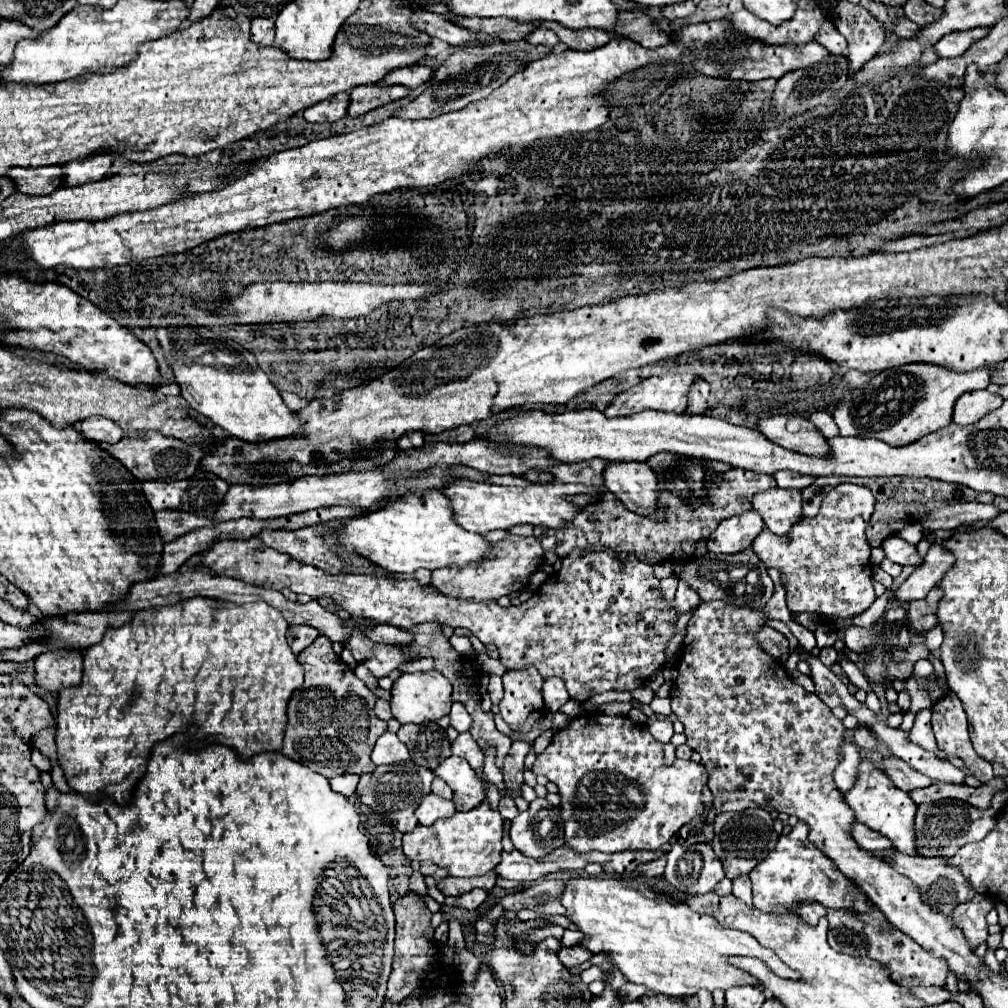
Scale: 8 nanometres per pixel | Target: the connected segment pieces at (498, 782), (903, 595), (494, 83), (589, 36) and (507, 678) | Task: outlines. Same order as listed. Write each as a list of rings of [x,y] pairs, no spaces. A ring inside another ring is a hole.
[[[488,745],[482,749],[484,751],[484,777],[488,783],[494,783],[498,789],[500,789],[500,795],[504,797],[504,789],[502,789],[502,773],[498,771],[498,767],[494,765],[494,759],[492,759],[492,753],[494,753],[494,747]]]
[[[938,543],[928,549],[924,563],[916,567],[916,571],[898,587],[896,601],[900,605],[908,605],[914,599],[924,599],[928,591],[940,583],[944,573],[954,565],[952,553],[944,553]]]
[[[492,55],[490,59],[486,59],[484,63],[478,63],[474,69],[456,75],[456,77],[448,77],[444,81],[432,81],[422,95],[418,95],[414,101],[408,103],[408,107],[400,107],[394,111],[394,117],[400,119],[422,119],[422,117],[436,117],[436,115],[444,115],[450,111],[458,111],[462,107],[466,107],[472,101],[484,99],[486,95],[490,95],[496,87],[500,87],[508,77],[512,77],[516,71],[524,69],[526,63],[522,63],[518,57],[510,57],[510,55]]]
[[[544,21],[542,27],[546,29],[552,29],[558,39],[568,47],[568,49],[576,49],[576,51],[588,51],[588,49],[596,49],[596,47],[602,47],[606,45],[612,35],[608,35],[606,31],[600,31],[600,29],[582,29],[582,31],[572,31],[572,29],[566,29],[558,23],[550,23],[550,21]]]
[[[536,667],[508,669],[502,675],[504,697],[500,701],[500,715],[512,731],[528,733],[534,723],[546,713],[542,699],[542,675]]]

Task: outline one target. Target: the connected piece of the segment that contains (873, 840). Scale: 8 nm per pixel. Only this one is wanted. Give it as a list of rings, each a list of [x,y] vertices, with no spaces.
[[[852,823],[852,839],[860,849],[866,851],[884,851],[884,855],[888,855],[888,851],[894,851],[892,843],[888,843],[884,835],[876,835],[876,831],[864,827],[862,823]]]

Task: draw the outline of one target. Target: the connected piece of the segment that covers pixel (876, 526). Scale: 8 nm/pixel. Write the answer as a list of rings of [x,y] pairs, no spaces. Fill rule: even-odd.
[[[858,477],[854,479],[854,483],[870,487],[870,491],[876,497],[876,509],[866,527],[866,537],[868,537],[870,547],[878,547],[888,535],[902,531],[906,525],[918,523],[936,507],[944,507],[944,505],[960,503],[960,501],[982,501],[982,503],[994,501],[992,493],[976,493],[970,487],[956,485],[956,483],[944,483],[944,481],[930,479],[930,477],[880,477],[880,479]]]

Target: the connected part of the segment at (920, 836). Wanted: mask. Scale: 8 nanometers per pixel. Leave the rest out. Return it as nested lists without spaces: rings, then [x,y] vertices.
[[[960,799],[924,803],[916,811],[916,847],[920,847],[922,857],[952,857],[964,843],[982,841],[996,827],[996,821],[998,811],[992,807],[976,809]]]

